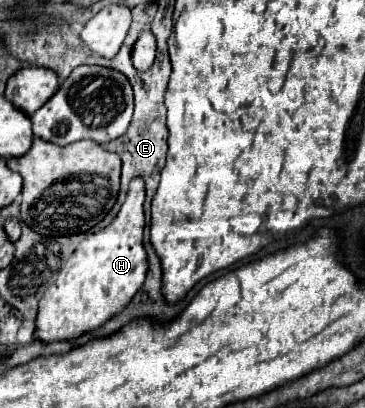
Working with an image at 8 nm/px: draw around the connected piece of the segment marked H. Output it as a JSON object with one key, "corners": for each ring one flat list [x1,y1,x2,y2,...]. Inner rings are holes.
{"corners":[[132,178,128,196,112,222,86,236,70,254,58,280,44,292,36,316,36,340,72,340,84,332,100,328,108,318,122,312,130,298,146,280,148,256,144,248,144,180]]}

